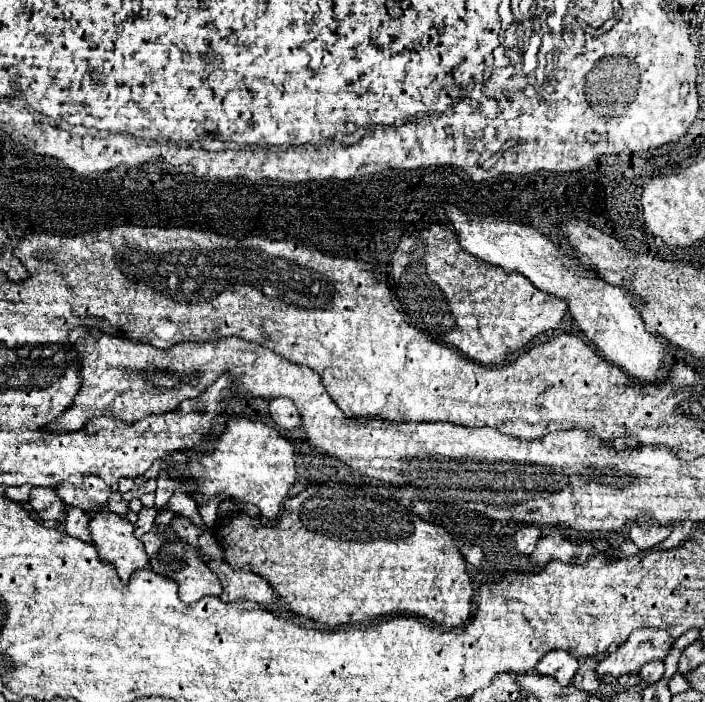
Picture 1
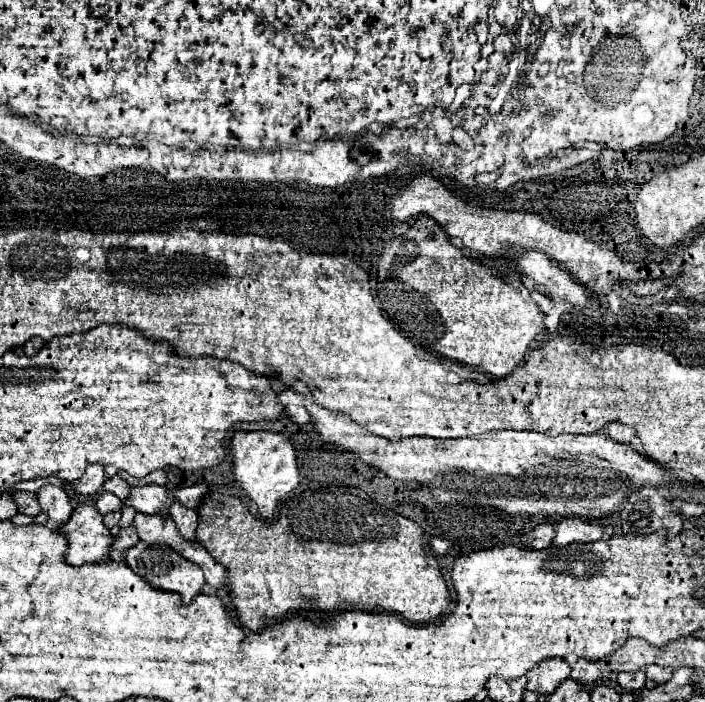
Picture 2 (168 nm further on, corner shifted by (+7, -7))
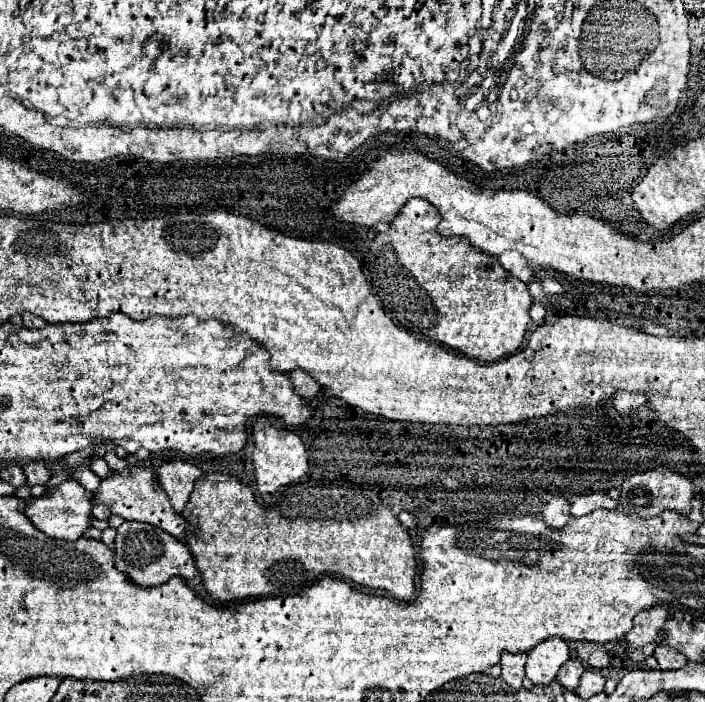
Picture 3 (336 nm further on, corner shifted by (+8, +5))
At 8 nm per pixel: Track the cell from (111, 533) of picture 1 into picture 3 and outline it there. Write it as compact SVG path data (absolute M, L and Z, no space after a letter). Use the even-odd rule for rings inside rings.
M65 480L51 494L43 494L35 502L29 502L25 506L25 514L35 524L35 528L39 528L43 534L47 534L51 538L75 542L77 538L81 538L91 528L91 520L93 520L91 508L93 508L91 492L87 492L75 480Z

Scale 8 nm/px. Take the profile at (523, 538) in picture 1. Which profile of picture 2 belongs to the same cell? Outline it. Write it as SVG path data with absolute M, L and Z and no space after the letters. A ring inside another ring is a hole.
M540 524L536 530L534 530L534 542L530 544L530 548L548 548L554 540L554 534L556 534L556 526L554 524Z

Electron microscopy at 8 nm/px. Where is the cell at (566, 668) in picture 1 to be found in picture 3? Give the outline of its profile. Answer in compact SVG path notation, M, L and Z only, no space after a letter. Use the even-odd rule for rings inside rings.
M549 638L537 644L527 656L525 676L539 686L547 686L555 680L559 668L569 660L569 646L561 638Z

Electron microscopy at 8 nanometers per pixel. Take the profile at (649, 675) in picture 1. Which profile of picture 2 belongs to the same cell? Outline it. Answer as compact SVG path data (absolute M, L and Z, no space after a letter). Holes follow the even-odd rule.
M648 666L646 668L646 674L656 684L666 684L672 678L672 670L670 668L662 668L662 666Z

